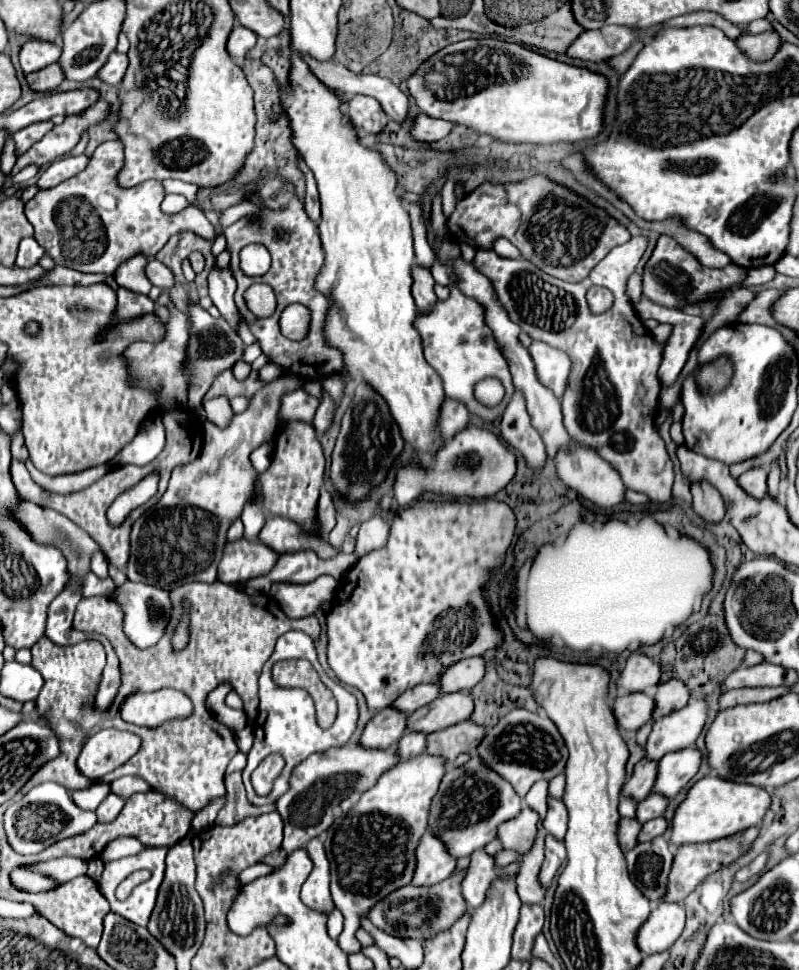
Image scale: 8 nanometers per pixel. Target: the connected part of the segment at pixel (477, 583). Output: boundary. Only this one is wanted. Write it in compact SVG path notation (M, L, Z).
M493 498L473 500L473 502L463 502L463 500L451 500L451 502L421 500L421 502L415 502L411 508L399 510L395 514L393 522L391 522L387 544L383 548L377 548L377 550L371 550L369 554L365 554L357 562L357 566L353 566L353 570L349 570L349 574L345 574L345 578L341 578L343 582L339 584L337 596L333 598L333 610L327 614L327 636L329 636L327 658L329 658L331 670L335 672L335 676L343 684L349 684L349 686L361 690L361 694L367 700L369 710L381 710L381 708L389 706L389 702L393 702L393 698L397 698L397 694L405 692L407 688L419 686L423 682L437 682L437 674L441 674L441 670L445 666L451 666L453 662L457 662L461 658L481 656L483 652L493 650L497 644L501 644L501 632L497 630L497 626L493 622L489 606L483 600L483 590L481 588L487 580L487 570L493 570L495 566L499 566L503 562L505 552L511 546L515 526L517 526L517 520L515 520L513 510L505 502L497 502Z

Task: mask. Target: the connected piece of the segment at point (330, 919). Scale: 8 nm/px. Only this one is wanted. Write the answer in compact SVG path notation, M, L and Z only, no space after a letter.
M335 908L335 910L327 916L327 932L329 932L329 936L335 940L335 938L341 934L341 930L343 930L343 914Z

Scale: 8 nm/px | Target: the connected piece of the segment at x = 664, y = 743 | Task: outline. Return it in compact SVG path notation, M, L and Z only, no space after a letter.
M691 700L683 710L653 722L653 730L645 744L645 758L659 760L669 752L689 748L701 734L707 718L707 706L701 700Z

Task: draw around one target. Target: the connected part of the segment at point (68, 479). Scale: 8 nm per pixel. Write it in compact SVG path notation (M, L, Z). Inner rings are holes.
M27 460L27 470L31 474L31 478L45 490L53 492L53 494L71 494L71 492L79 492L87 486L91 486L93 482L97 482L107 470L109 466L107 464L101 464L101 466L93 466L89 470L83 470L83 472L77 472L77 474L65 474L65 476L47 476L43 472L39 472L31 460Z

